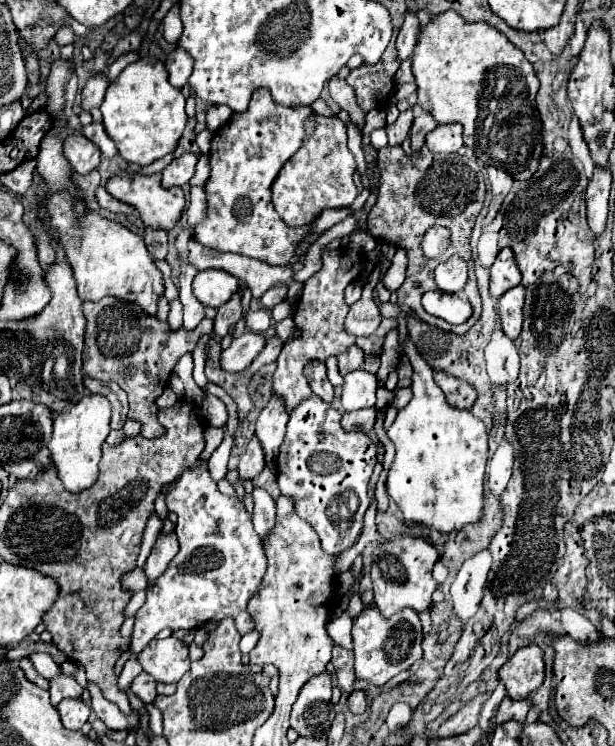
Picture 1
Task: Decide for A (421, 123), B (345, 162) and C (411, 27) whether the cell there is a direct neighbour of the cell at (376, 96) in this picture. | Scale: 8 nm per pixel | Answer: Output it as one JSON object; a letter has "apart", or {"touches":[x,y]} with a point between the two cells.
{"A":"apart","B":"apart","C":{"touches":[396,57]}}

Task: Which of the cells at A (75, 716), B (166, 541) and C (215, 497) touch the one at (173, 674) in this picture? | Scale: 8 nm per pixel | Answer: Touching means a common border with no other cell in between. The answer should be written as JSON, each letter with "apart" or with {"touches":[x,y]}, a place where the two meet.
{"A":"apart","B":"apart","C":{"touches":[140,652]}}

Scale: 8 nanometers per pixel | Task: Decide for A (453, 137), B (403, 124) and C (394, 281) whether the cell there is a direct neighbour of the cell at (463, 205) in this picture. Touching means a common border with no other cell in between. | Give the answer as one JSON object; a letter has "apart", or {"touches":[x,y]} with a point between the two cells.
{"A":{"touches":[439,153]},"B":{"touches":[393,146]},"C":{"touches":[406,266]}}

